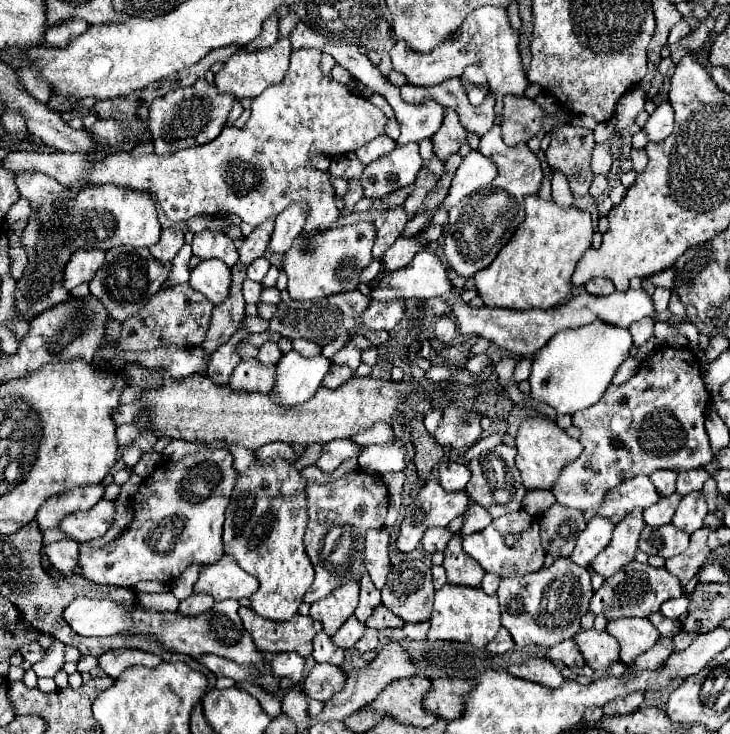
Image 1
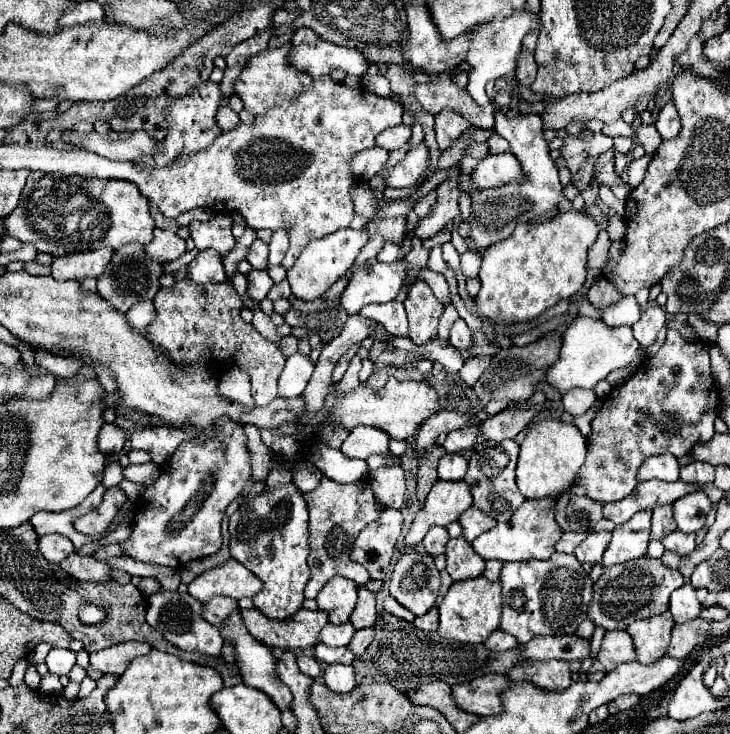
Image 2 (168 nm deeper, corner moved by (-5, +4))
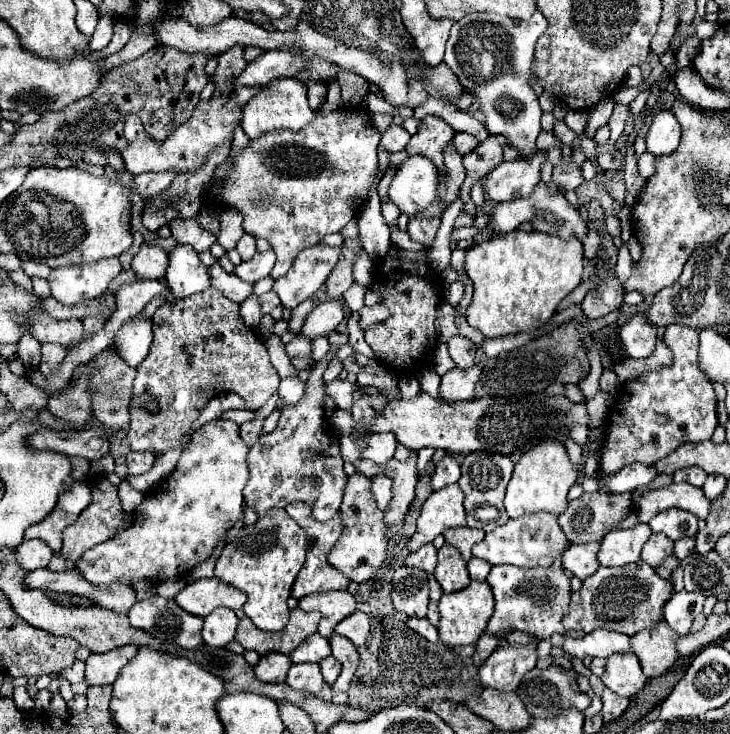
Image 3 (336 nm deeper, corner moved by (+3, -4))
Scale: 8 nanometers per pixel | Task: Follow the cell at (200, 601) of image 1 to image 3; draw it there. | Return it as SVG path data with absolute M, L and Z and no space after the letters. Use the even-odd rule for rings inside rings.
M220 607L214 609L208 617L204 617L204 627L202 627L202 639L210 647L226 647L236 633L238 617L232 609Z

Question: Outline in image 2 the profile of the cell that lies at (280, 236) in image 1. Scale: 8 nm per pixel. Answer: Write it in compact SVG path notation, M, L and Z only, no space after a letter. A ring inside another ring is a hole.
M276 229L272 235L272 241L268 245L270 255L268 255L268 267L270 265L280 265L286 251L288 251L288 229Z

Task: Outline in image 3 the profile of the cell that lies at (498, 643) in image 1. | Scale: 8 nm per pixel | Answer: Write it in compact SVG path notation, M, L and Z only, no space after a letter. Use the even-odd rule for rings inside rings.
M482 633L482 637L478 639L478 643L476 643L476 651L474 651L474 655L472 655L472 659L474 659L474 663L480 663L480 661L484 661L496 647L500 645L500 641L498 641L498 637L494 637L494 635L488 635L488 633Z

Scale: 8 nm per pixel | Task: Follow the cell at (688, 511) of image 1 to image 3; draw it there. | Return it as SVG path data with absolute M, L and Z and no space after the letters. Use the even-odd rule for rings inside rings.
M660 511L648 525L652 527L652 533L664 533L672 541L698 533L698 519L686 511Z

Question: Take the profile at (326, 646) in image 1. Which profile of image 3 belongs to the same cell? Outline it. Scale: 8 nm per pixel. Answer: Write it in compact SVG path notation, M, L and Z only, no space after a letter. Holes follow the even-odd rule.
M330 655L330 657L326 657L326 659L320 661L320 667L322 667L322 673L324 673L326 683L332 685L338 679L338 675L340 675L340 663Z

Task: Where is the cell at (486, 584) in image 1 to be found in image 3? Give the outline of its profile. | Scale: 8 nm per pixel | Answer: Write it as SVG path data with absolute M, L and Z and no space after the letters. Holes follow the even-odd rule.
M472 557L468 563L468 573L470 573L470 577L472 579L476 579L476 581L486 581L486 575L490 573L490 563L486 563L486 561L482 561L482 559L476 559L476 557Z

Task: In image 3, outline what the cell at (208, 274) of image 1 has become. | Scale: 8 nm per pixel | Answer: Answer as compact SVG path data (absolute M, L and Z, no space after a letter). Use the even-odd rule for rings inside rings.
M176 245L168 253L166 281L178 299L206 291L210 287L210 277L206 271L208 267L200 263L198 253L190 245Z

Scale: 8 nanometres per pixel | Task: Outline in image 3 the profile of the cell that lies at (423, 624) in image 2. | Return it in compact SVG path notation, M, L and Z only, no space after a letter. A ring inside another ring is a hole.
M424 617L424 619L408 619L406 625L408 625L412 631L416 631L418 635L422 635L424 639L428 639L428 641L432 641L432 643L438 641L438 631L430 625L430 621L428 621L426 617Z

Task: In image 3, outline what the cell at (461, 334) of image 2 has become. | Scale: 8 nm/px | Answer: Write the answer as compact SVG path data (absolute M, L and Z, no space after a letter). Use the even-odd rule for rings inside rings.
M456 335L448 341L448 349L450 349L450 357L456 361L458 369L468 369L468 367L476 365L476 345L470 339Z

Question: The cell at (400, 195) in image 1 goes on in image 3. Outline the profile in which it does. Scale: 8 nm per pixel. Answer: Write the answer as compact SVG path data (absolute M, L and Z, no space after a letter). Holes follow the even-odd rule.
M456 133L456 135L454 135L454 145L456 145L456 149L460 151L460 155L466 155L466 153L470 153L472 149L476 149L478 141L476 141L470 133Z

